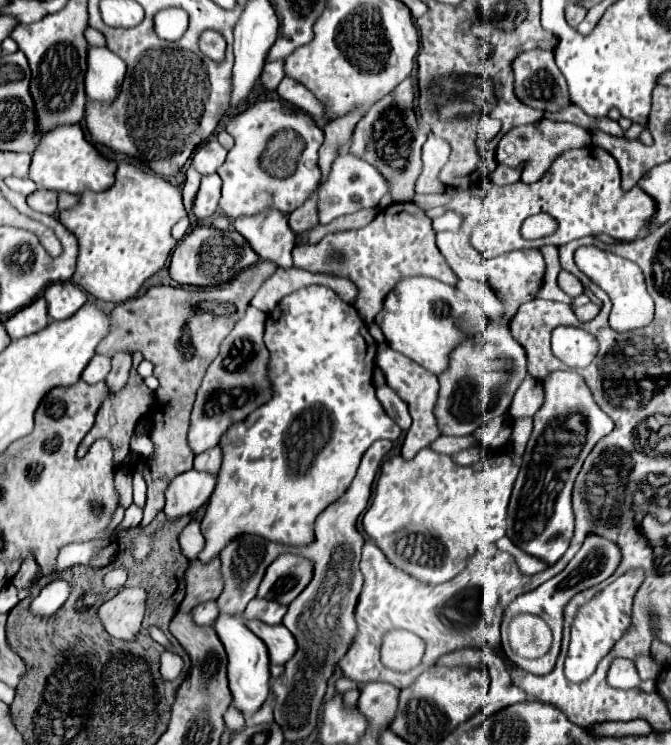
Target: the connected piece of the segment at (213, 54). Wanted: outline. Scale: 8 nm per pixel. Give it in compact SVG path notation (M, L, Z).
M204 32L200 36L200 50L210 56L212 60L224 60L226 42L218 32Z

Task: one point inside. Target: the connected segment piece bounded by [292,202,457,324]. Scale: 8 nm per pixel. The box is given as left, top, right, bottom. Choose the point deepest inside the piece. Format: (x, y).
(399, 242)

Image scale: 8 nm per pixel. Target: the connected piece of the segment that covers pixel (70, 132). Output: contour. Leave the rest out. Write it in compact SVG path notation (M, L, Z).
M78 124L60 126L44 134L38 142L38 148L32 154L32 164L30 164L30 180L36 182L38 188L64 190L70 194L80 194L88 188L92 192L104 192L114 184L114 174L116 174L116 162L108 160L92 144L88 144Z

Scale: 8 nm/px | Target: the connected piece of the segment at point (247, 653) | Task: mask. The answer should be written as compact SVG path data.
M220 616L214 624L216 634L220 636L226 654L228 654L228 682L232 692L232 706L244 716L254 714L270 696L270 662L264 642L254 636L242 622L240 616Z

